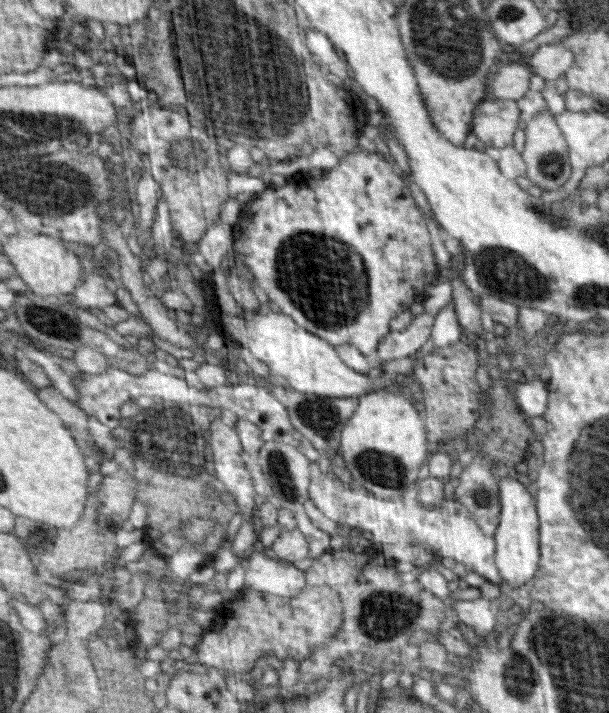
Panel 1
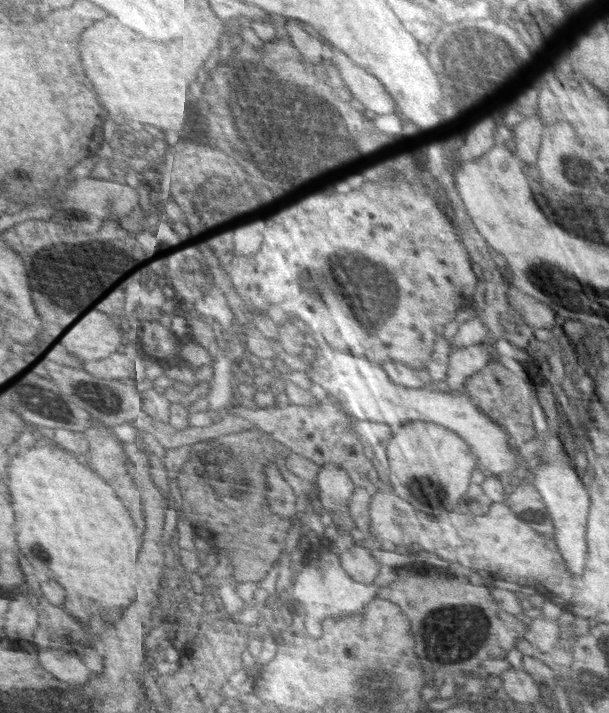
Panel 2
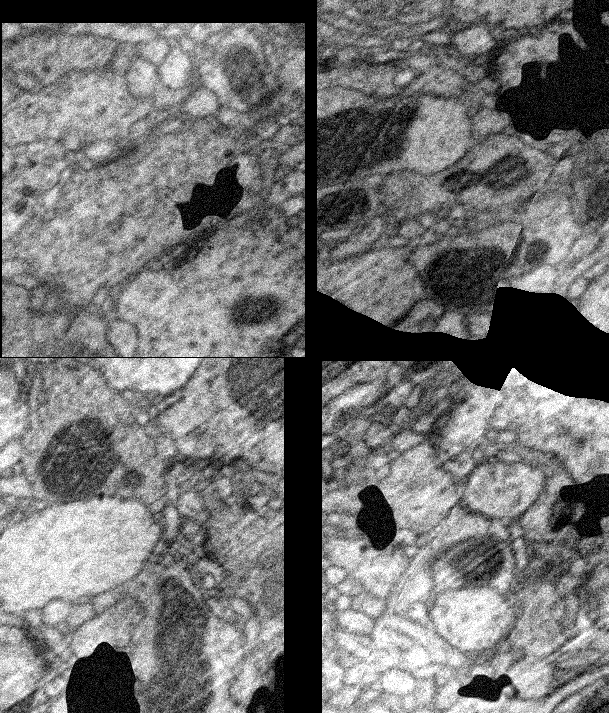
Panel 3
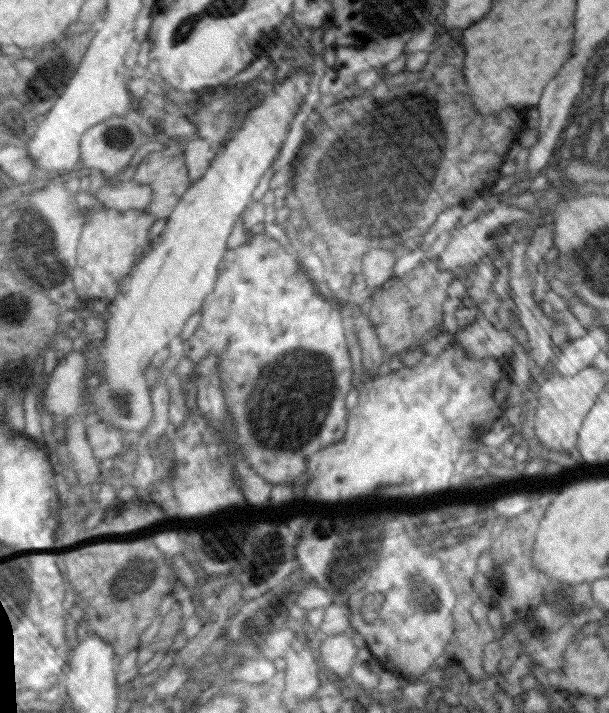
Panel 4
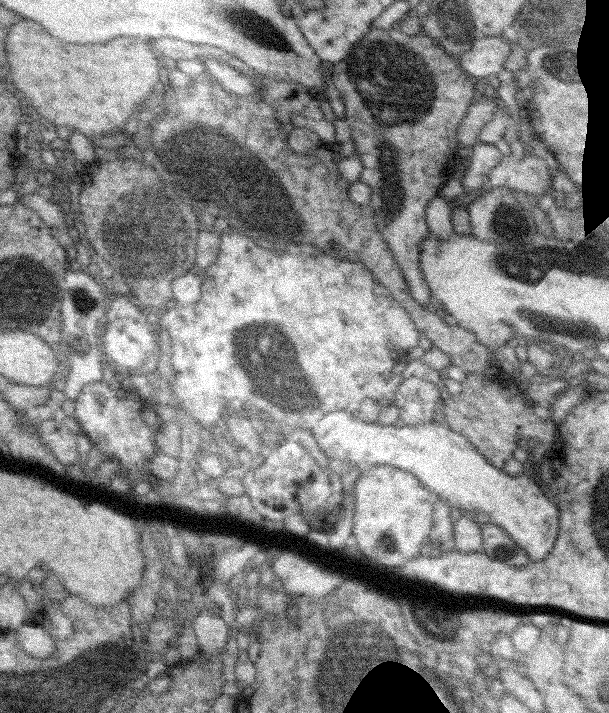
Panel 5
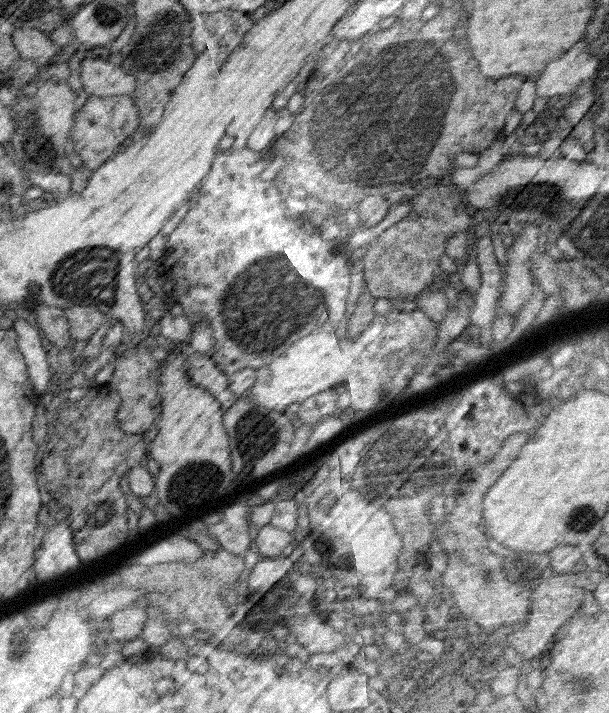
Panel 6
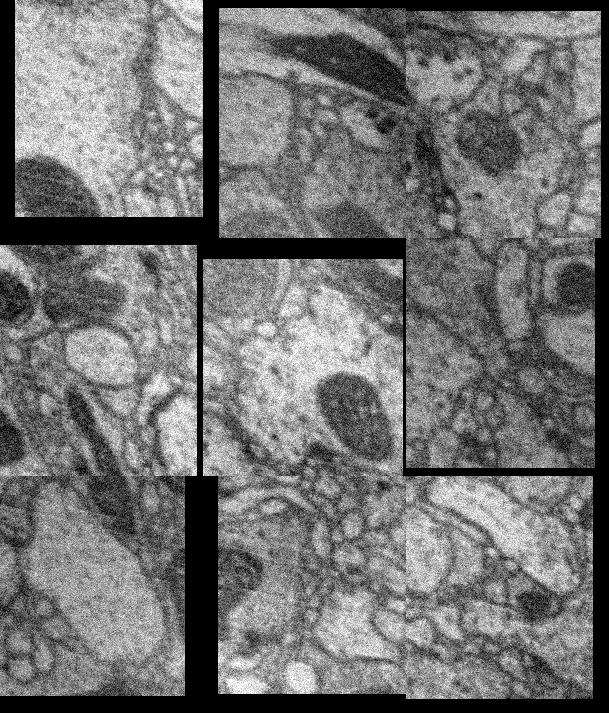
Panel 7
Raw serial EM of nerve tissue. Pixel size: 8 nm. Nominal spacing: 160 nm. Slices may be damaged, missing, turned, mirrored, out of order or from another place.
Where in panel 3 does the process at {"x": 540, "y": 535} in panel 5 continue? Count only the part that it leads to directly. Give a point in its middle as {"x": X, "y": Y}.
{"x": 502, "y": 491}

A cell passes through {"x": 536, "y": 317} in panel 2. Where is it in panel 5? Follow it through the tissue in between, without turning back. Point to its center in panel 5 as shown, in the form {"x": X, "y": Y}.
{"x": 227, "y": 150}

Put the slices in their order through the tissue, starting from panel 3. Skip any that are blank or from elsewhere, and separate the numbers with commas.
3, 7, 5, 2, 1, 6, 4

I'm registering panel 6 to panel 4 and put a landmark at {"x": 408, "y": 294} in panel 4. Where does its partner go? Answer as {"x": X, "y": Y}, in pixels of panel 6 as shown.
{"x": 405, "y": 243}

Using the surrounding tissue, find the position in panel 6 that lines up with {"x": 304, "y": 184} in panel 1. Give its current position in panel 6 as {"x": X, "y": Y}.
{"x": 301, "y": 234}

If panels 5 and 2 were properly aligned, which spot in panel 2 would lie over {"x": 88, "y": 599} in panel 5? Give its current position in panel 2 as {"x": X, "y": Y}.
{"x": 106, "y": 618}

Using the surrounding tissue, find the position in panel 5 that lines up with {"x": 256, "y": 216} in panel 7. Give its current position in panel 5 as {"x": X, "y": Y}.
{"x": 143, "y": 183}

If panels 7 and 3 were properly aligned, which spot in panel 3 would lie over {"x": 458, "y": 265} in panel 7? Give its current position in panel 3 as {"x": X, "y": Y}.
{"x": 176, "y": 169}

